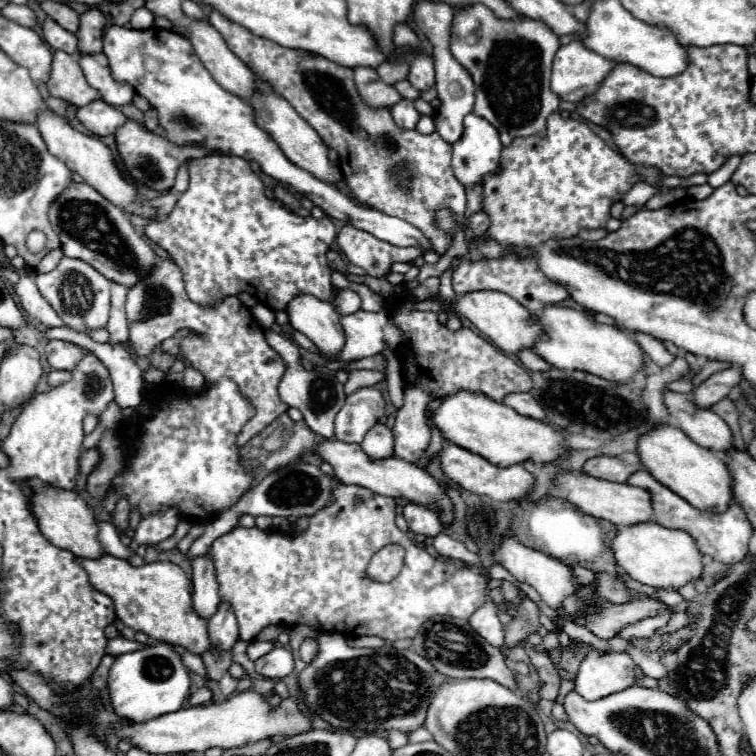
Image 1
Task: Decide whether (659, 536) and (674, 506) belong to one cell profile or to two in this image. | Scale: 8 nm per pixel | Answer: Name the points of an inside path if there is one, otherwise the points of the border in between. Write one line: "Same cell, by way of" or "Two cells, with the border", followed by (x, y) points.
Two cells, with the border (658, 521), (658, 524), (663, 525), (663, 527), (685, 531), (685, 533), (691, 535), (695, 539), (699, 553), (702, 553), (706, 558)

